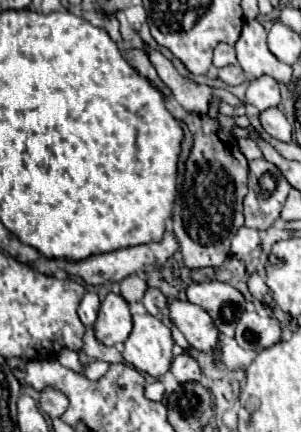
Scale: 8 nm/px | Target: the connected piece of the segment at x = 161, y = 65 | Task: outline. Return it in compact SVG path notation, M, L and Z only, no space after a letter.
M148 49L150 55L150 63L156 67L160 79L172 89L174 99L188 111L188 113L198 113L204 115L208 113L208 101L212 95L216 95L218 99L230 103L232 107L240 107L244 105L238 97L234 97L230 91L226 89L214 89L214 87L206 87L206 85L198 85L194 81L188 81L184 77L178 75L178 71L172 67L172 63L154 49Z

